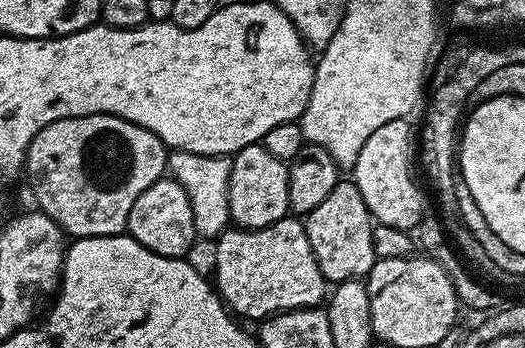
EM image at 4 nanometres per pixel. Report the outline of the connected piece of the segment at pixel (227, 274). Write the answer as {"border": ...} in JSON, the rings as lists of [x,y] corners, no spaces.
{"border":[[[287,215],[262,228],[226,228],[214,246],[215,286],[223,302],[241,318],[261,321],[281,311],[316,307],[327,296],[328,284],[312,252],[306,226],[295,216]]]}

